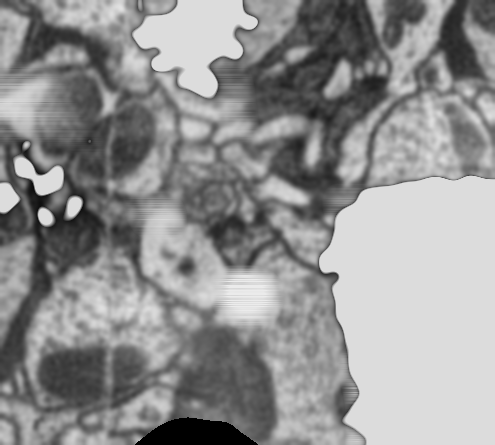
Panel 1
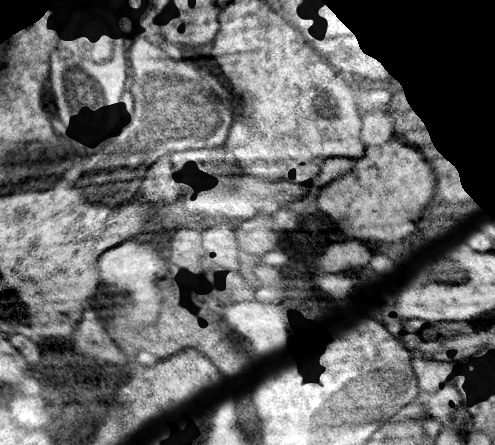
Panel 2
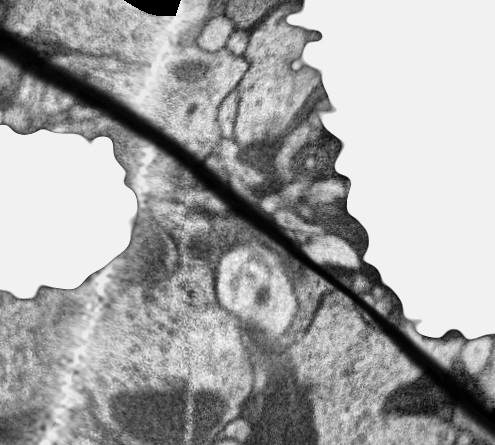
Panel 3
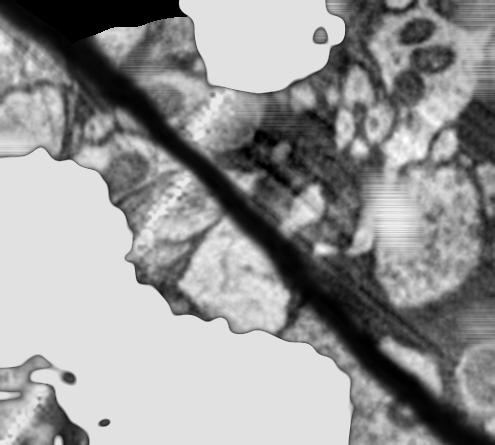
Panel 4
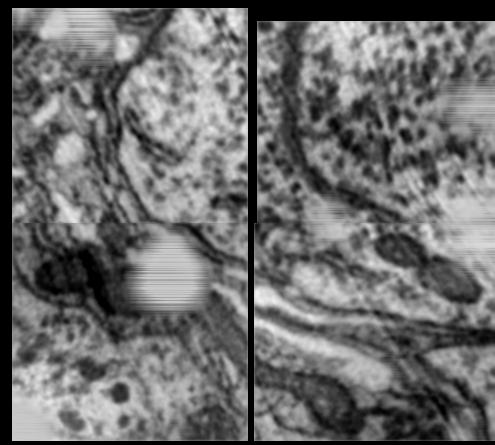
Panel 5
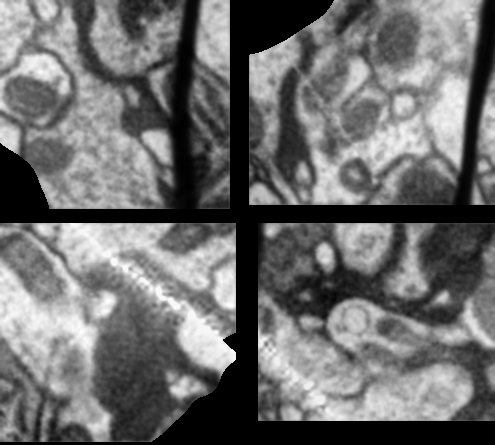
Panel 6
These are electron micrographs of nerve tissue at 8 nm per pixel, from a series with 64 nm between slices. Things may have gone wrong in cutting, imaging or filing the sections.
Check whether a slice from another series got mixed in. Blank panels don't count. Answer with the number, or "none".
5

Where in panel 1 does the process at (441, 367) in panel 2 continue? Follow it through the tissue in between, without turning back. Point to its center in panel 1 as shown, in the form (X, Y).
(468, 85)

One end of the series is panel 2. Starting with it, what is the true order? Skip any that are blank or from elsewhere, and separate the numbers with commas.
2, 3, 1, 4, 6

